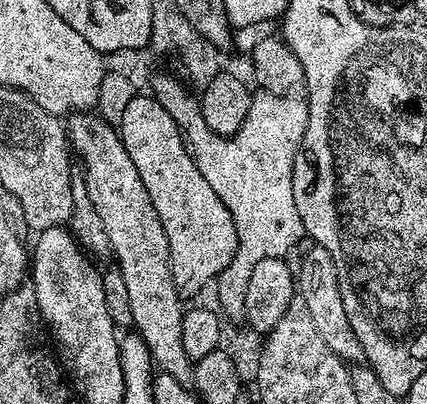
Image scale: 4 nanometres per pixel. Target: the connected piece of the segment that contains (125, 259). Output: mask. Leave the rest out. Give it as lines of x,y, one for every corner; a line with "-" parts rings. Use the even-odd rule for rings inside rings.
78,110
67,116
66,134
75,158
77,155
81,165
84,166
82,178
86,191
94,205
94,213
98,213
98,218
102,221
102,229
108,238
115,266
119,267
123,279
126,280
126,290
128,290
130,306
134,312
132,327
135,334
139,335
146,349
150,349
153,364
163,374
174,377
179,383
191,384
194,360
183,348
182,321
186,307
185,304
180,304
182,296
174,285
170,265
170,241
166,241
166,229
162,229
158,209
154,209
154,201
150,201
150,193
146,193
146,185
142,185
142,177
138,177
138,169
134,169
134,161
130,161
130,153
126,153
122,145
119,130
99,113

